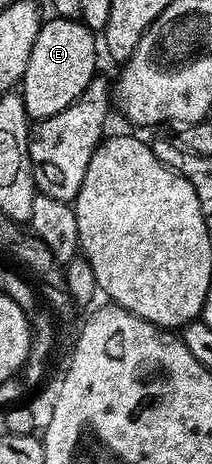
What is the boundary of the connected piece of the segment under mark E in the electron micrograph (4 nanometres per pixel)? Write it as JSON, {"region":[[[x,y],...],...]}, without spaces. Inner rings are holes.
{"region":[[[46,19],[41,25],[35,46],[31,46],[25,78],[19,85],[21,97],[25,99],[25,109],[33,122],[59,114],[59,110],[80,100],[83,90],[87,90],[99,72],[99,40],[95,33],[80,20],[52,19]]]}

